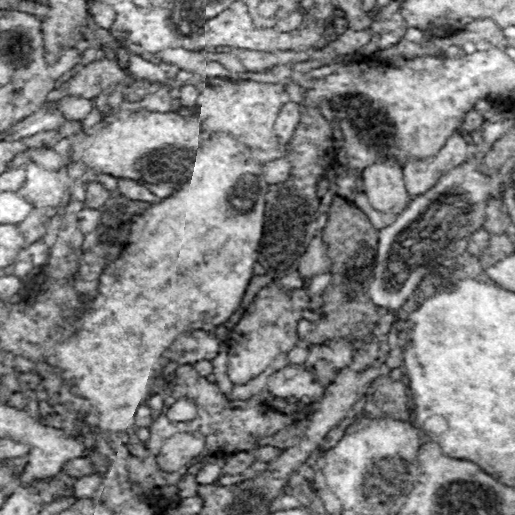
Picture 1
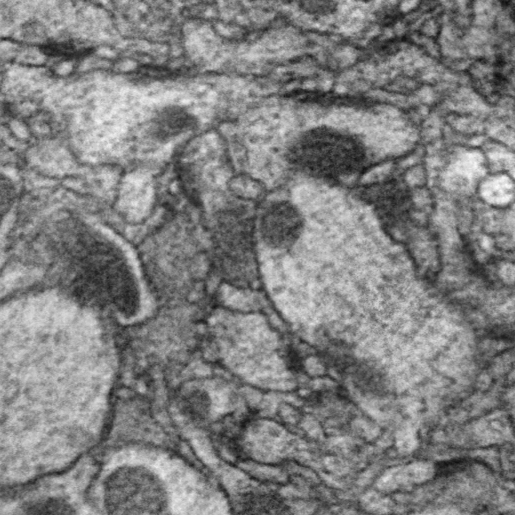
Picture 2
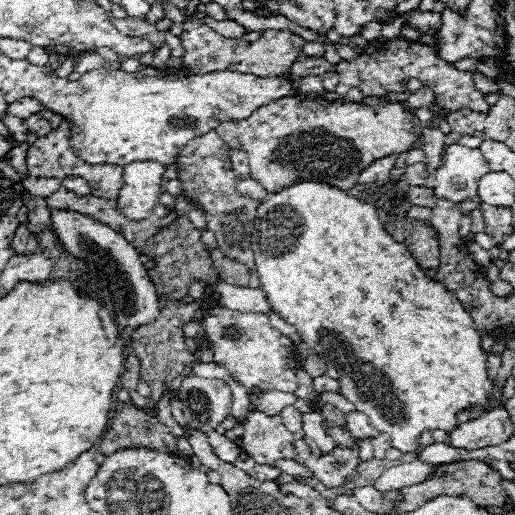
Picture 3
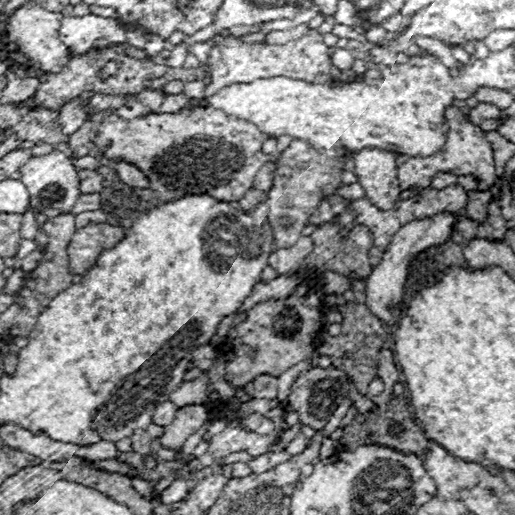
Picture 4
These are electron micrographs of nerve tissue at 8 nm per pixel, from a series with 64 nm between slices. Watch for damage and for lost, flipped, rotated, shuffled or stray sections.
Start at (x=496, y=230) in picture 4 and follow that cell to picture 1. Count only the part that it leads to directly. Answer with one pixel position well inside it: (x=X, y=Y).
(x=501, y=246)

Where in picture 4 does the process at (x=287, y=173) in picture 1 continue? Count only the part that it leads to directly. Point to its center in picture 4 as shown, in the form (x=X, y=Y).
(x=255, y=198)

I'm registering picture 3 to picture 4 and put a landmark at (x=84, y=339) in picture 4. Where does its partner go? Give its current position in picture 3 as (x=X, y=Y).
(x=424, y=331)

